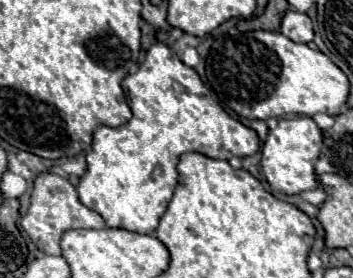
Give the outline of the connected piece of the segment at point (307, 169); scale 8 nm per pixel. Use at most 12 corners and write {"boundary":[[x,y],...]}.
{"boundary":[[280,118],[260,168],[276,194],[318,188],[322,130]]}

